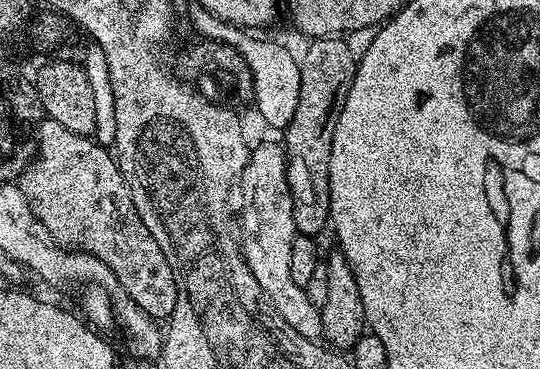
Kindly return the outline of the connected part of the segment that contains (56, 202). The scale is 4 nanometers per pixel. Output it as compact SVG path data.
M44 118L35 132L35 153L27 164L27 170L18 180L19 188L25 193L35 216L42 221L59 246L97 257L112 271L115 283L123 286L124 293L131 298L130 302L134 306L156 321L170 320L179 292L173 269L161 245L157 245L149 229L145 229L133 205L129 185L125 185L125 177L116 156L95 141L86 135L73 133L73 129L65 129L65 125L60 125L57 121Z

